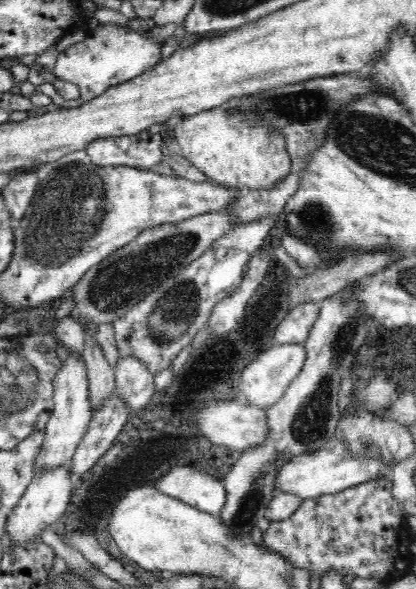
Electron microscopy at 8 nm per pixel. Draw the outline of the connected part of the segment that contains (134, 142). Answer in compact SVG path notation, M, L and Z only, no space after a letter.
M149 131L93 141L87 147L87 159L100 167L128 167L151 170L162 161L162 142L165 138Z

